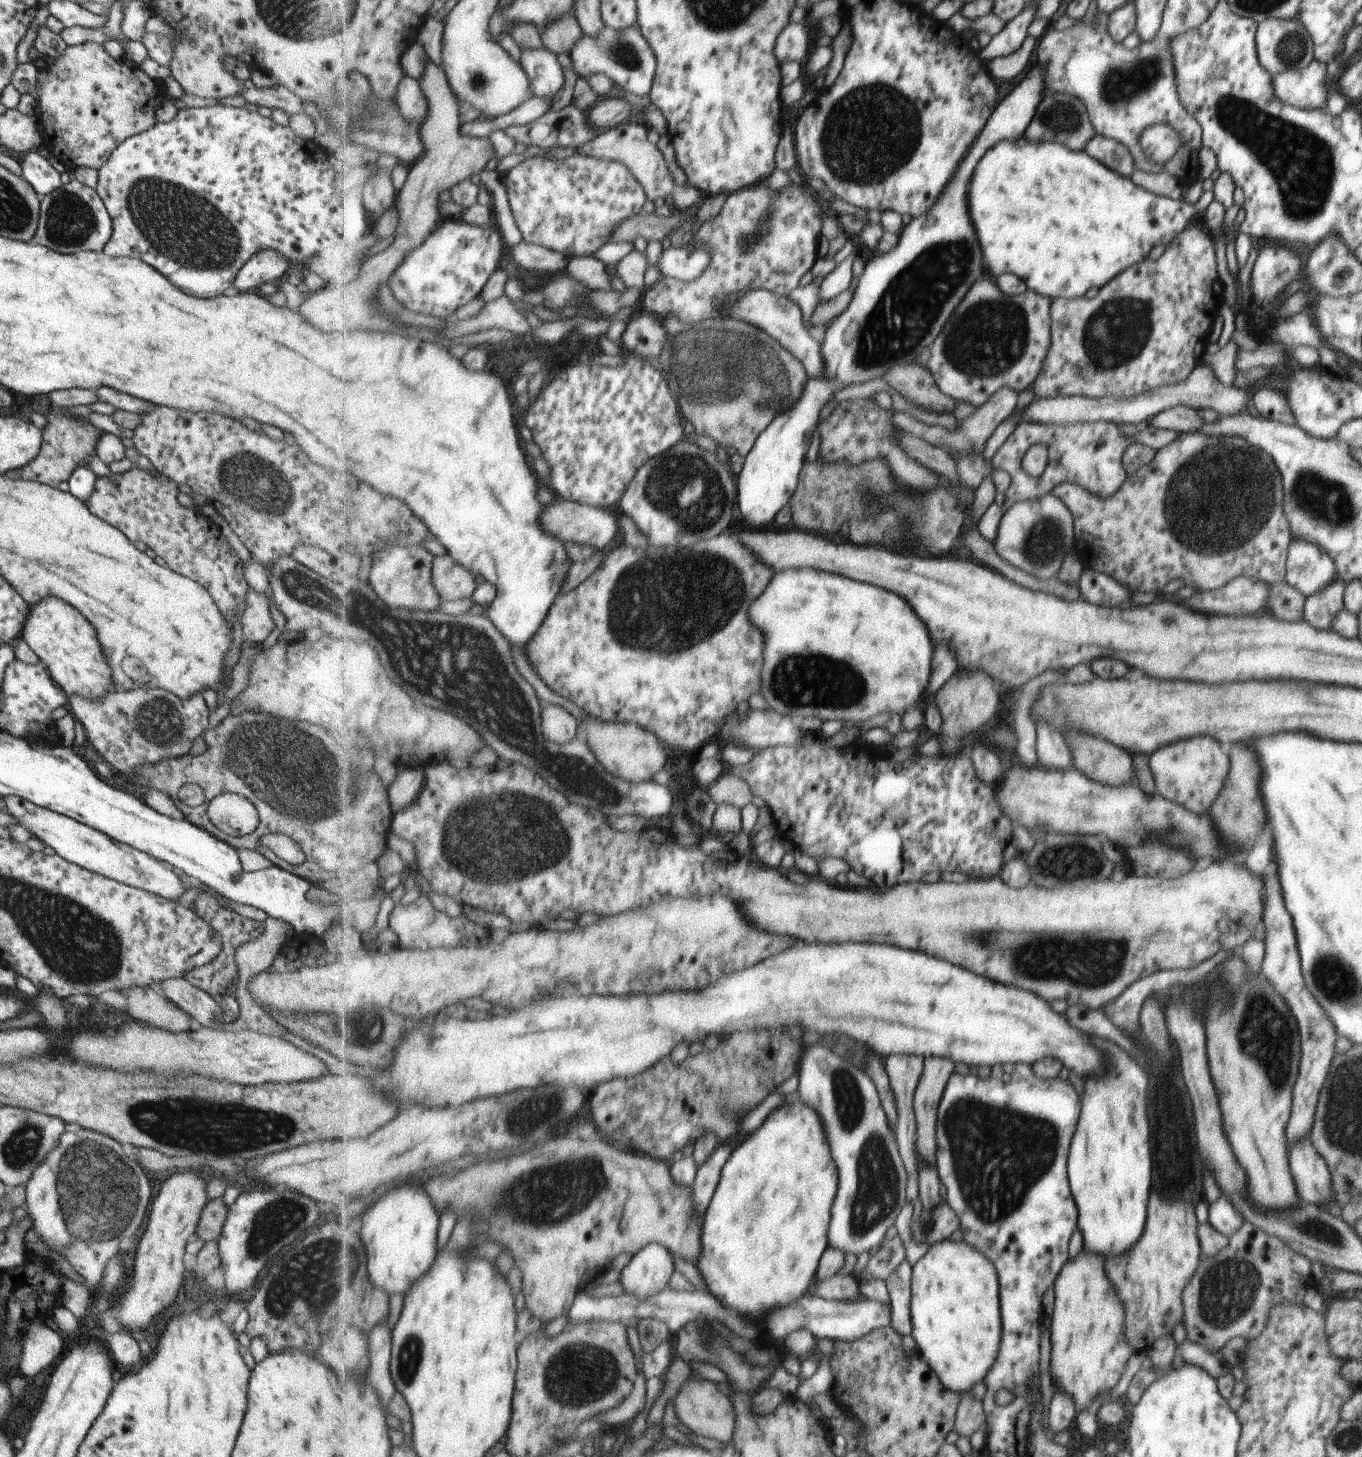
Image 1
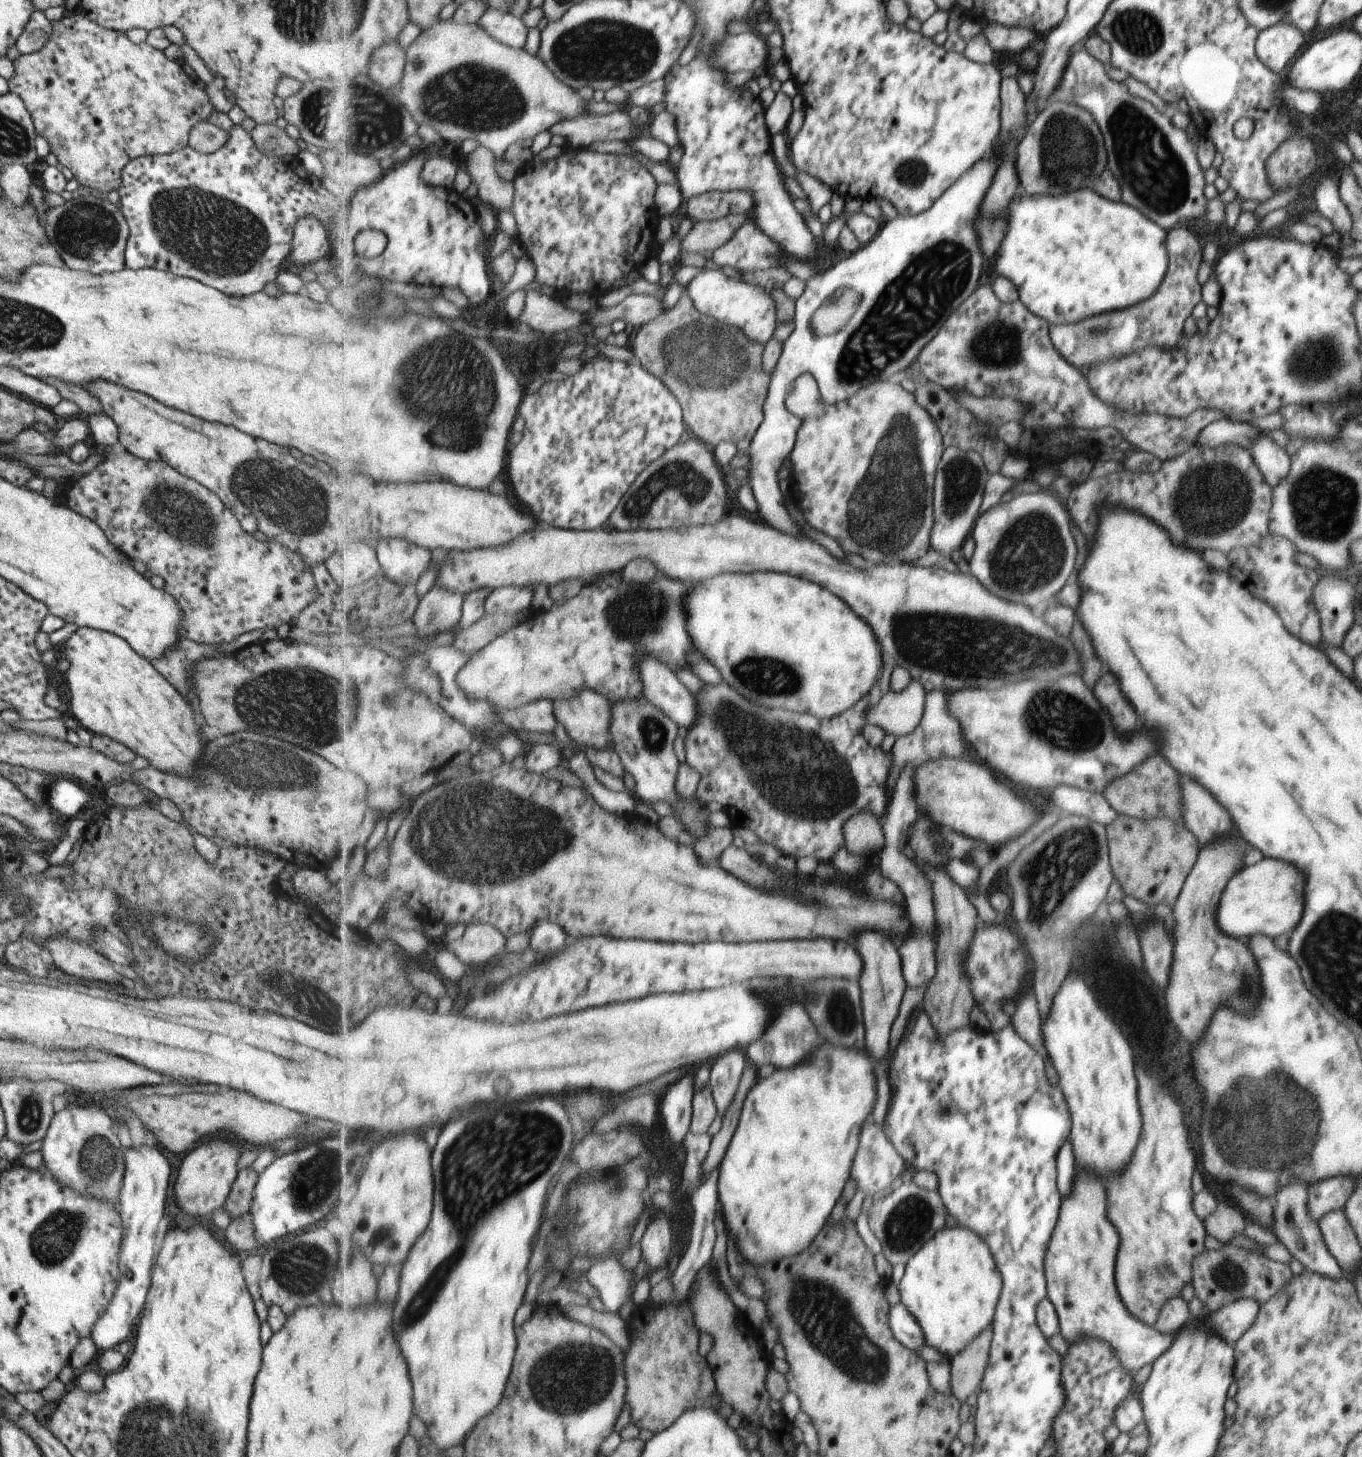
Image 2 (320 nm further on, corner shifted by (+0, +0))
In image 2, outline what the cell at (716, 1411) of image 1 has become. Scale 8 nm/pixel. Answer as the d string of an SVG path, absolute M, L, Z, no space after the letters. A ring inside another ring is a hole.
M690 1300L681 1305L648 1302L642 1306L644 1322L636 1328L636 1320L629 1326L632 1346L626 1360L629 1391L628 1403L633 1410L633 1422L642 1429L658 1434L668 1430L687 1410L716 1407L728 1417L735 1408L719 1394L715 1369L708 1357L700 1354L700 1330Z

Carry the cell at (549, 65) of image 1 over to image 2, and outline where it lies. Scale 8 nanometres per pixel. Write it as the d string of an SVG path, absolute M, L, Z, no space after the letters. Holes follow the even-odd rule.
M490 6L478 21L481 27L488 29L493 37L505 45L524 49L527 45L530 28L523 18Z

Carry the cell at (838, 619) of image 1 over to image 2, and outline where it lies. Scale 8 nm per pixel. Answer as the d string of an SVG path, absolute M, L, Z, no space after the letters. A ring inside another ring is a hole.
M778 572L720 574L692 586L686 598L688 630L695 644L721 671L725 680L750 700L831 719L860 702L884 668L876 632L840 596L820 584Z

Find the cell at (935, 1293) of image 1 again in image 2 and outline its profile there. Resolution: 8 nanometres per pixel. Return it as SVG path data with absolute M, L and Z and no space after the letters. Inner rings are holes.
M959 1226L941 1230L908 1262L902 1284L898 1288L902 1302L923 1325L930 1346L954 1360L963 1350L995 1322L1004 1288L1004 1275L989 1242L974 1229Z

